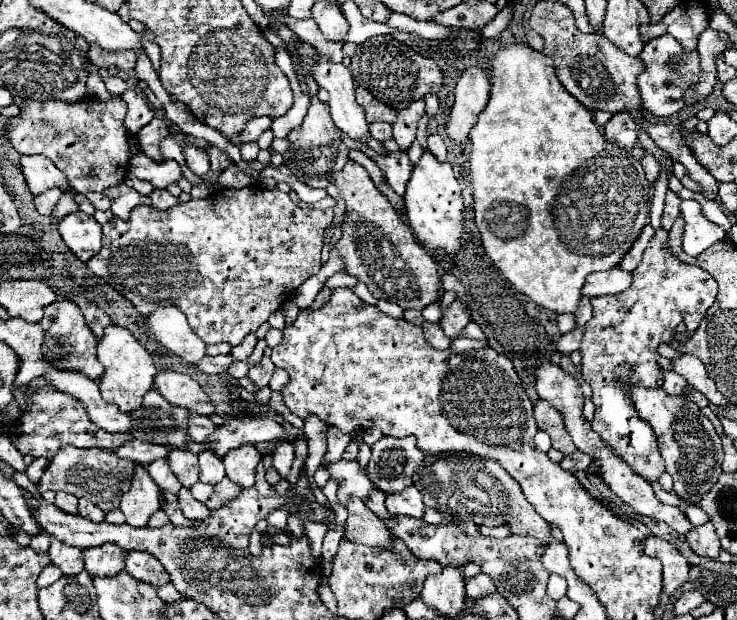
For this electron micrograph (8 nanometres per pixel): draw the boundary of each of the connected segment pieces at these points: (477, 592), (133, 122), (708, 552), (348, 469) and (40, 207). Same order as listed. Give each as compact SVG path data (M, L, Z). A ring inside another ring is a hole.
M480 573L472 579L466 579L466 595L472 597L472 599L480 599L480 597L490 595L494 591L496 591L494 581L490 581L490 577L484 575L484 573Z
M128 89L128 91L122 93L122 99L128 105L128 113L124 117L124 127L130 135L136 135L144 125L148 125L152 121L154 113L148 107L148 101L142 93L136 93L136 91Z
M704 523L700 527L694 527L686 535L686 541L688 541L690 549L700 557L718 559L718 555L720 555L720 541L718 541L718 535L714 533L712 523Z
M338 461L338 463L332 463L328 465L328 471L334 479L340 481L340 487L338 487L338 499L342 505L348 503L350 497L360 497L360 499L366 499L370 489L374 489L370 477L366 475L364 469L358 467L356 461Z
M46 189L44 193L36 195L36 197L34 197L36 211L38 211L40 215L52 215L52 211L54 211L60 195L62 195L60 189Z

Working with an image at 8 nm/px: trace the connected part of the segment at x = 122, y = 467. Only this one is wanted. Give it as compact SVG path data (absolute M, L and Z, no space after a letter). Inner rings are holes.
M62 445L54 459L50 461L48 469L44 471L42 479L38 481L38 491L64 491L74 497L86 497L94 505L98 505L102 511L116 509L120 503L120 497L130 491L132 479L134 479L134 461L120 459L110 449L78 449L74 445Z

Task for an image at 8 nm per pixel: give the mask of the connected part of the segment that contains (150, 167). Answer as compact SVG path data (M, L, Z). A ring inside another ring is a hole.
M136 151L130 157L128 169L132 175L136 175L142 181L152 183L156 189L164 189L170 183L176 183L182 175L182 169L176 161L166 161L166 163L158 163L150 157L146 157L142 151Z

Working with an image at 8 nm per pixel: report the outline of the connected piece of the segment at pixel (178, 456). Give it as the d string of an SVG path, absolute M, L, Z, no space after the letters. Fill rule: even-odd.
M172 449L168 465L184 487L192 487L198 481L198 457L184 449Z

